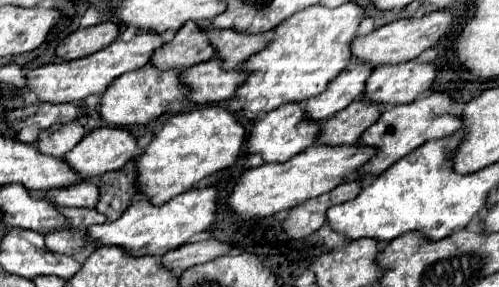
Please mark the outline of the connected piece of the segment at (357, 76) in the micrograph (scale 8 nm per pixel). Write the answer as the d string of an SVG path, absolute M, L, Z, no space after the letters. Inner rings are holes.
M350 61L344 67L344 71L328 83L324 93L308 99L306 117L312 121L324 121L336 111L342 111L344 107L348 107L354 99L362 95L362 89L370 71L372 67L368 67L366 63Z

